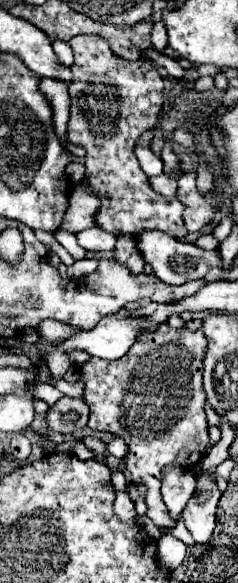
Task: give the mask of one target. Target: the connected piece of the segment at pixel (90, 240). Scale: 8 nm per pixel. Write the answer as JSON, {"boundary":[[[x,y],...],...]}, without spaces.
{"boundary":[[[90,228],[90,230],[78,232],[76,238],[78,238],[78,244],[80,244],[84,250],[94,250],[94,252],[112,250],[114,244],[116,244],[116,236],[104,232],[102,228]]]}

